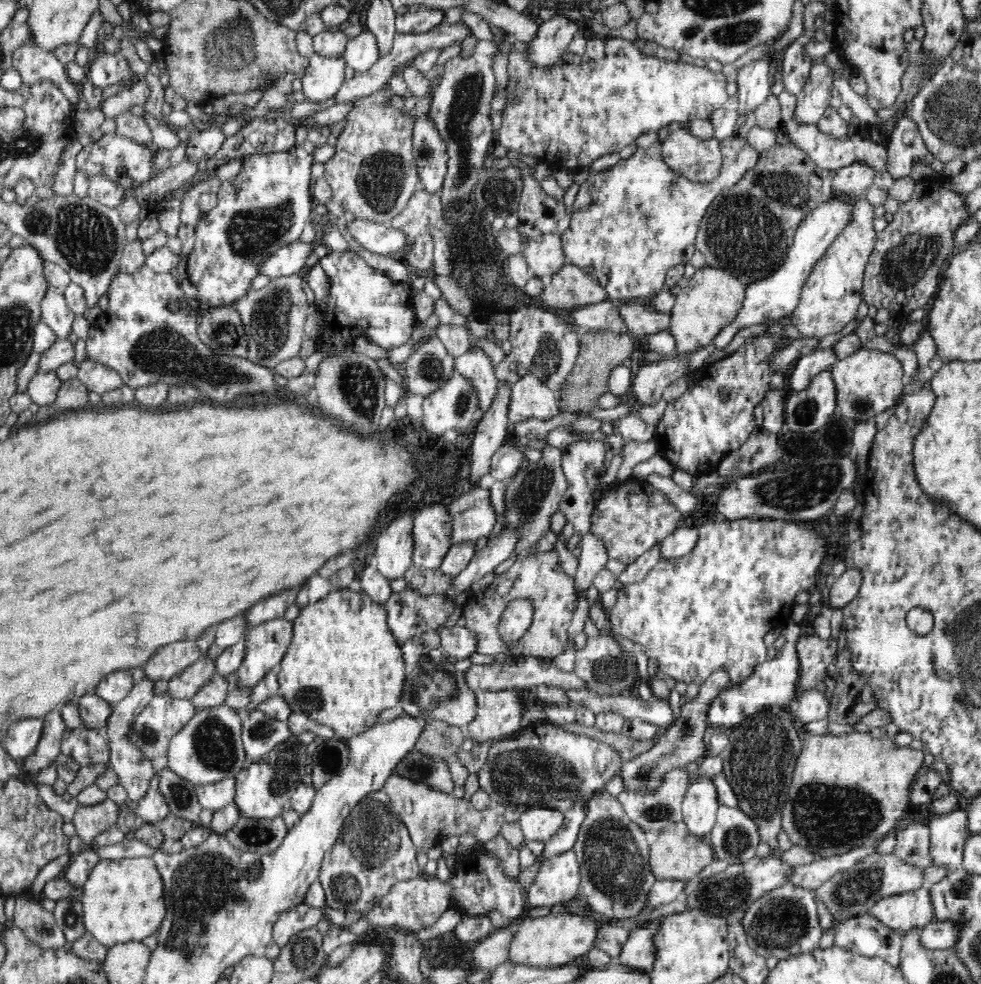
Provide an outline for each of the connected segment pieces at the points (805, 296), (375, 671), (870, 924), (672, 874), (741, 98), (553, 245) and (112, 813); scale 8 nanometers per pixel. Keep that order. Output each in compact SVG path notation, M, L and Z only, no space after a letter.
M862 194L850 212L850 220L842 232L828 246L824 256L817 260L802 289L800 302L790 315L792 325L808 338L821 339L840 332L851 320L861 304L861 290L865 266L874 250L877 234L874 230L874 206Z
M332 590L319 601L308 603L293 620L291 644L279 664L279 694L294 713L304 713L312 720L326 725L342 739L349 739L374 726L379 714L400 702L407 674L401 646L395 640L387 623L387 611L364 591Z
M870 913L846 918L834 924L833 943L868 957L882 957L899 966L901 932L881 923Z
M684 821L668 824L658 834L657 840L649 846L649 863L657 881L693 880L715 858L708 839L692 837Z
M768 56L754 60L738 71L738 114L755 111L771 94L768 60Z
M550 234L543 238L530 239L523 246L523 255L526 257L529 270L545 283L566 264L561 235Z
M111 798L92 806L79 805L75 810L73 823L85 848L92 848L94 838L108 827L116 826L120 805Z

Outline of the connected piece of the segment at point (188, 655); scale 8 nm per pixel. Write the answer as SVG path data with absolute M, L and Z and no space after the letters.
M180 641L160 647L144 664L146 679L170 680L201 657L195 641Z

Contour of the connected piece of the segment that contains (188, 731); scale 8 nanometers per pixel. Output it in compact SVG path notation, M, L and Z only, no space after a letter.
M225 704L198 711L188 724L177 732L167 750L168 768L195 785L219 782L236 777L248 761L241 737L242 714Z

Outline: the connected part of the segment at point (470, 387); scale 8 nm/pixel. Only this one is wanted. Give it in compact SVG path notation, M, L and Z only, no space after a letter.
M457 368L452 370L448 380L432 394L423 398L422 423L428 433L442 435L446 430L471 430L482 416L479 408L479 396L472 380L468 380Z

